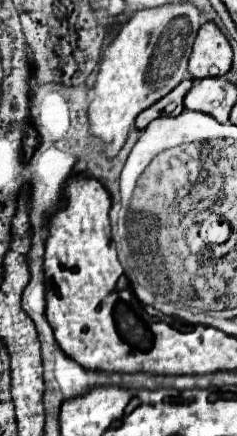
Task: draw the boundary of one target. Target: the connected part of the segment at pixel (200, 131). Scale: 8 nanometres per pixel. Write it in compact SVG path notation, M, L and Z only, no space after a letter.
M184 109L178 117L158 117L146 129L140 131L140 137L138 137L136 145L132 147L132 151L130 151L128 159L126 159L126 165L122 169L122 175L120 175L120 193L122 193L122 207L124 209L128 207L128 201L132 197L136 179L142 175L142 171L148 167L148 163L160 151L170 149L170 147L176 147L176 145L182 145L182 143L200 143L200 141L204 141L204 123L206 123L204 119L206 119L204 113Z

